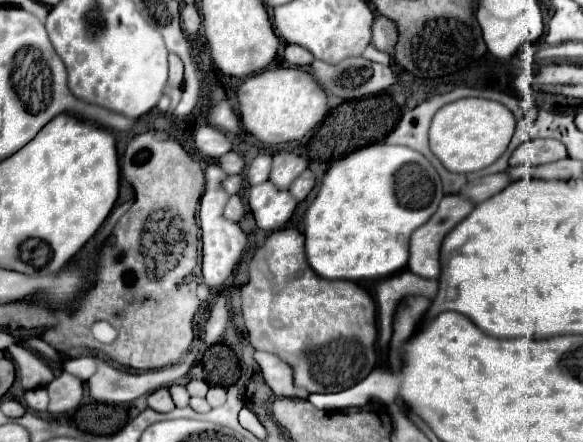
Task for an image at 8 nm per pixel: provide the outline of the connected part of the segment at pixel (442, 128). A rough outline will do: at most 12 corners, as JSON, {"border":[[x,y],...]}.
{"border":[[461,98],[435,112],[429,146],[467,174],[507,150],[513,114]]}

